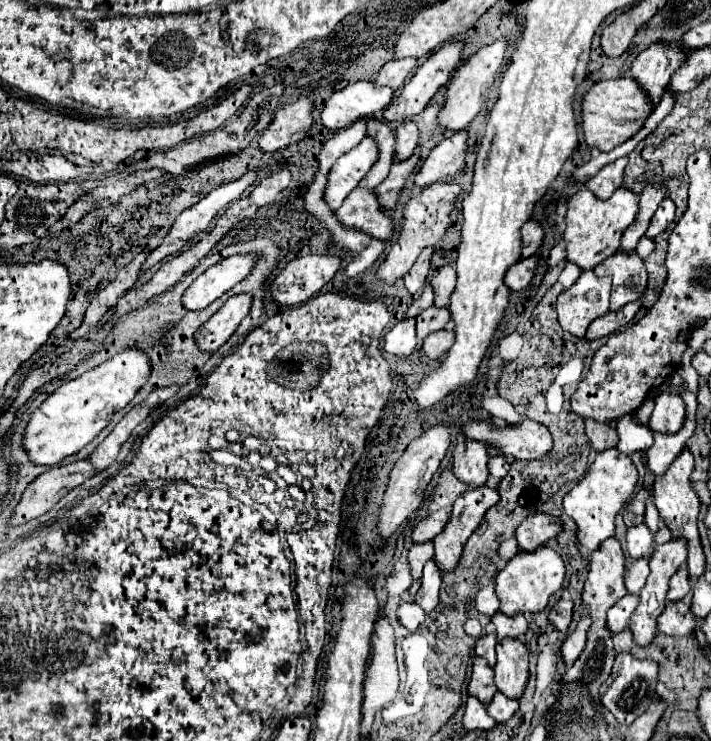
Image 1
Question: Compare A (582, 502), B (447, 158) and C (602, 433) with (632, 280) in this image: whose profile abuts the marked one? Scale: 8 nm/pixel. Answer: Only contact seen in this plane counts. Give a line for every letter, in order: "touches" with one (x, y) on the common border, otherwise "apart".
A: apart
B: apart
C: apart

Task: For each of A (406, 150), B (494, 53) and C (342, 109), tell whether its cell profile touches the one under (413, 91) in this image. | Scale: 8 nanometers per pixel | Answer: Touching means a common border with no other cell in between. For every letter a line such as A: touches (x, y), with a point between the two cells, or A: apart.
A: touches (402, 121)
B: touches (451, 74)
C: touches (388, 105)

